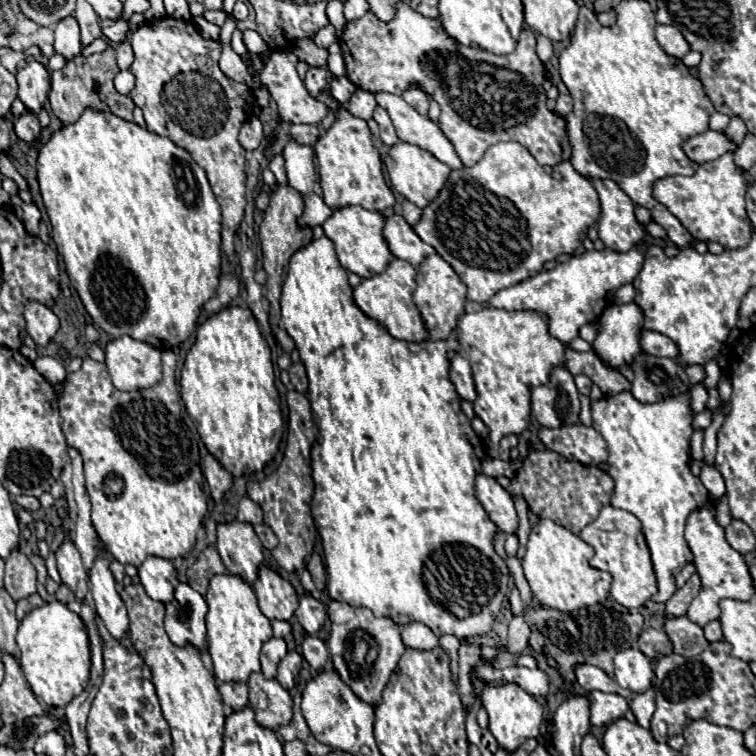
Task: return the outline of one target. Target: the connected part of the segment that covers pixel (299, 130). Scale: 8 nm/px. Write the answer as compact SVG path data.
M293 124L289 132L297 144L315 144L315 140L319 138L319 128L311 124Z

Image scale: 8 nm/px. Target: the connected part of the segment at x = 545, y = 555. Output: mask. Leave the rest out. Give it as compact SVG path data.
M537 520L535 526L531 528L527 540L527 552L521 564L533 596L543 606L563 612L573 612L583 606L603 604L605 598L609 596L611 574L591 568L589 566L591 556L593 556L593 548L585 544L577 534L569 532L567 528L551 520Z

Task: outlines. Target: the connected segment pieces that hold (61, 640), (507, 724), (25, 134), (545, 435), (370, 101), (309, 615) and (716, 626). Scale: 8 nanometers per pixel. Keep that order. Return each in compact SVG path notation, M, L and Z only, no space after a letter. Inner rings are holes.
M49 602L43 604L41 608L31 610L19 624L19 632L17 632L17 644L19 644L19 664L21 664L21 672L27 678L31 690L35 692L35 696L45 702L49 708L65 708L75 696L79 696L87 682L89 682L89 638L87 638L87 628L83 624L83 620L71 612L65 604L61 602Z
M485 684L481 702L489 714L489 730L495 736L499 748L515 752L527 740L527 736L539 736L539 728L543 722L543 708L531 694L521 690L517 684L507 684L499 688Z
M25 112L19 120L15 120L15 132L17 132L19 140L23 140L25 144L35 142L39 138L39 132L41 132L37 116L31 112Z
M563 424L563 428L541 428L539 442L565 458L581 464L601 464L607 460L607 446L603 436L583 424Z
M361 88L351 96L351 100L347 102L347 110L355 116L355 118L363 118L363 120L369 120L373 110L375 110L377 102L375 102L375 96L371 92L363 92Z
M305 594L305 596L299 600L299 608L297 608L297 612L295 612L295 618L297 618L297 622L299 622L309 634L317 634L317 632L323 628L325 620L327 620L327 612L325 612L325 606L323 606L319 600L315 600L315 598L311 598L309 594Z
M719 620L709 622L707 626L703 626L703 630L705 630L705 638L707 638L709 642L713 642L713 640L721 640L721 638L723 638L723 632L721 632L721 624L719 624Z

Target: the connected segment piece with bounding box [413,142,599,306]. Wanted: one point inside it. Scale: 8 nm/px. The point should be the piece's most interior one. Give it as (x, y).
(530, 218)

